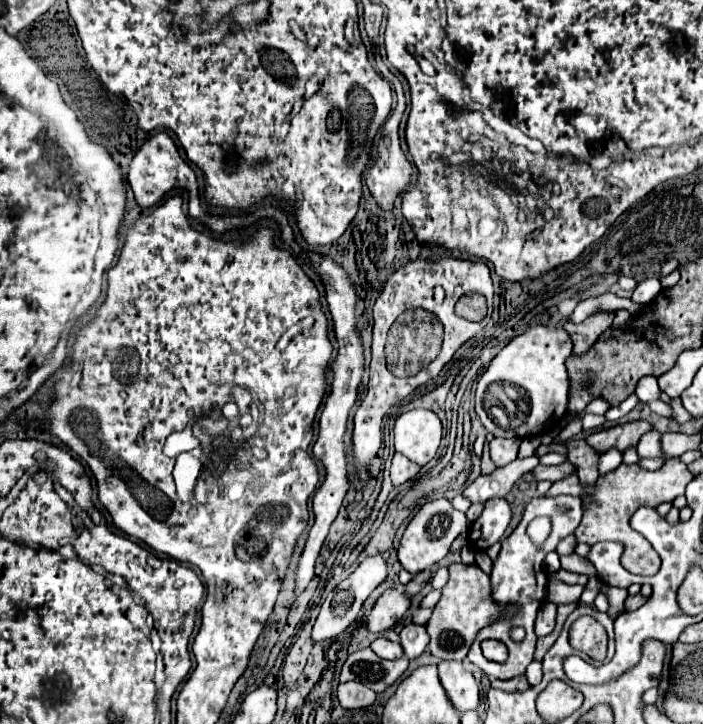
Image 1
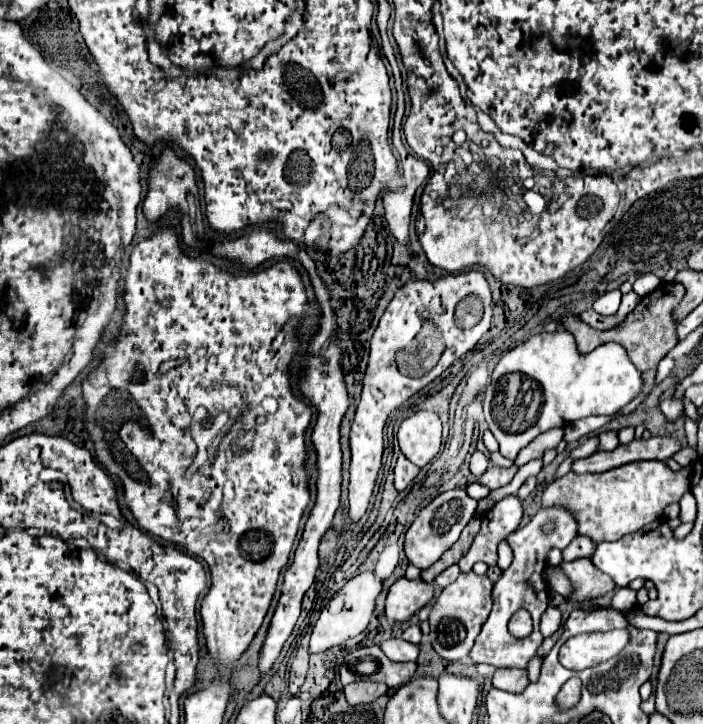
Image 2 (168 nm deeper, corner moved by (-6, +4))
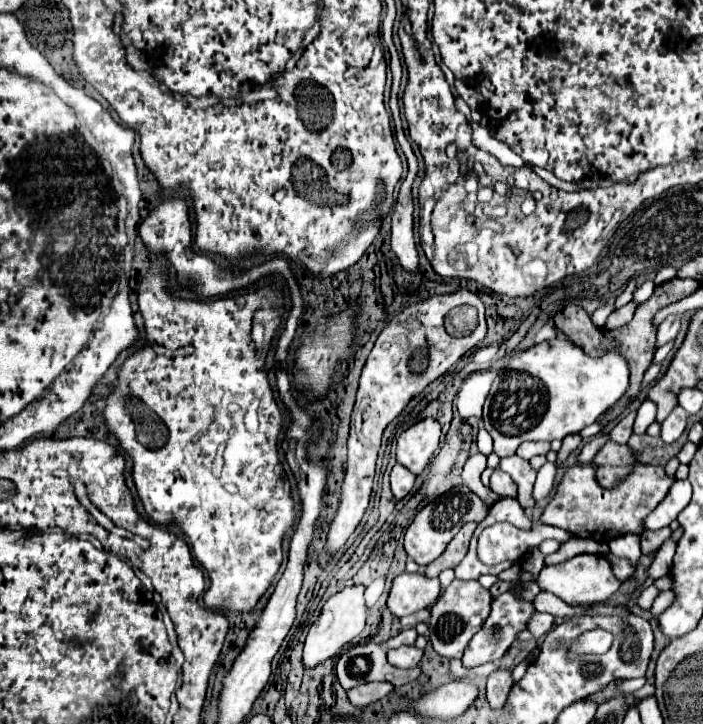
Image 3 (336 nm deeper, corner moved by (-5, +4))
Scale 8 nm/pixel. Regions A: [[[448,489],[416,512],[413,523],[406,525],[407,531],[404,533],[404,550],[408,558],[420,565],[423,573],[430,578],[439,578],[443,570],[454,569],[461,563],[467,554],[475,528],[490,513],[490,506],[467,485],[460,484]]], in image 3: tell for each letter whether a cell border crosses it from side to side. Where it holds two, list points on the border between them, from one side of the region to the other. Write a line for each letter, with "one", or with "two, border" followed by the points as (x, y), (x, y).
A: two, border (477, 524), (474, 521), (467, 522), (452, 537), (437, 558), (421, 567)

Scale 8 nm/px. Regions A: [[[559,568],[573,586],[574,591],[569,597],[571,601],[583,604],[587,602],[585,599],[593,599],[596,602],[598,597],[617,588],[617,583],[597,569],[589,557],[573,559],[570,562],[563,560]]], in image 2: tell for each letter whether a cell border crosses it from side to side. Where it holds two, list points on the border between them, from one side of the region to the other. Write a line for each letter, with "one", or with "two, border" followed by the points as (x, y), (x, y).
A: one

